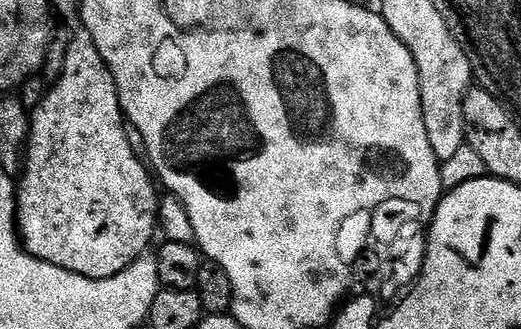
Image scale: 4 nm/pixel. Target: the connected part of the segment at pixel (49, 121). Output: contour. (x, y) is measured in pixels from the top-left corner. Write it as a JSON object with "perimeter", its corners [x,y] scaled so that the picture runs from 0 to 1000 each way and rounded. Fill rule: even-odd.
{"perimeter":[[[148,94],[140,112],[129,116],[129,131],[131,152],[123,170],[123,201],[113,234],[98,249],[94,271],[100,274],[94,283],[90,274],[79,292],[75,313],[58,343],[61,392],[54,404],[50,486],[42,505],[42,535],[36,541],[31,581],[31,705],[38,742],[61,781],[71,781],[104,812],[119,812],[127,824],[173,848],[211,848],[219,836],[242,824],[242,812],[250,812],[267,781],[278,778],[286,766],[284,742],[292,733],[292,705],[298,711],[303,696],[299,669],[299,626],[303,620],[299,574],[303,578],[303,562],[286,505],[273,486],[271,468],[261,465],[257,447],[250,447],[248,426],[242,422],[242,404],[236,398],[242,359],[236,331],[230,328],[223,255],[196,179],[196,167],[188,167],[188,143],[180,143],[180,119],[173,119],[173,106],[165,97]]]}

